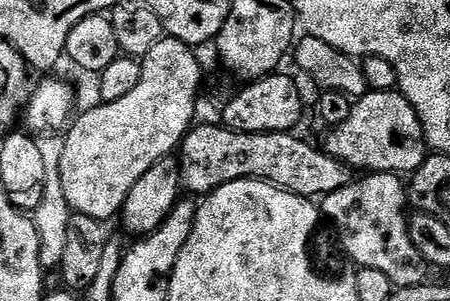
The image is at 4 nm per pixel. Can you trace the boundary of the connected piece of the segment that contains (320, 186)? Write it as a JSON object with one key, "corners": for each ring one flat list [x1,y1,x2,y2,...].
{"corners":[[198,122,196,125,190,127,185,138,181,140,179,148,179,162,181,164,181,186,190,196,193,197,204,197,212,193,215,189,219,189,223,185,227,185,231,181,239,181,240,179,261,179,265,183,273,183,277,187,283,188,284,191,290,191,296,195,302,195,304,199,316,200,318,197,324,197,335,193,335,189,343,189,348,183,351,182,351,171,350,168,346,167,343,161,339,161,335,157,331,157,326,153,320,146,312,147,305,139,300,139,300,134,290,133,284,131,283,133,239,133,233,131,230,127,224,125,218,125,216,122,213,123,201,123]]}

